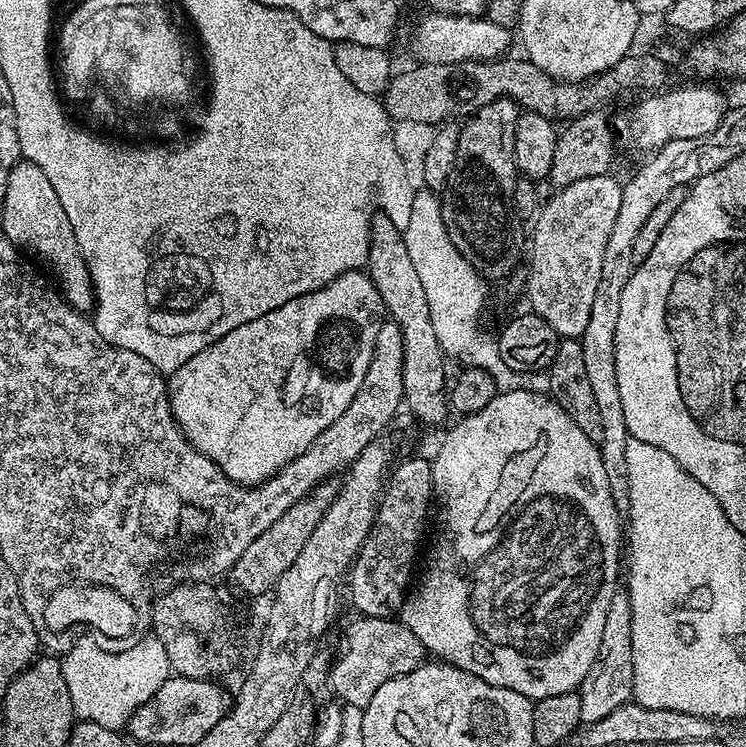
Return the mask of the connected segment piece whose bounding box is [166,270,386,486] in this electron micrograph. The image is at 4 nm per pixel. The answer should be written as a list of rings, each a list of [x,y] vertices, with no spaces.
[[[357,270],[334,278],[334,282],[330,282],[316,292],[302,294],[298,298],[278,306],[278,310],[270,310],[270,314],[262,314],[258,318],[254,318],[254,322],[246,322],[242,326],[238,326],[238,330],[230,330],[230,334],[226,334],[220,340],[215,340],[210,346],[206,346],[206,350],[198,350],[198,354],[194,354],[194,358],[190,358],[190,362],[182,362],[180,369],[167,377],[168,401],[182,434],[198,451],[206,454],[206,458],[213,460],[235,484],[245,486],[263,484],[265,480],[283,470],[287,464],[294,462],[294,458],[303,454],[334,421],[342,418],[342,410],[346,410],[346,406],[350,406],[350,402],[354,402],[354,398],[360,387],[364,385],[364,379],[370,370],[370,358],[374,358],[378,330],[384,325],[385,319],[382,294],[378,294],[367,271]]]

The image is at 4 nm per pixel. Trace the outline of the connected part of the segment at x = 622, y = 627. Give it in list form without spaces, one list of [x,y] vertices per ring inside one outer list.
[[[617,587],[614,598],[610,598],[610,614],[606,614],[606,627],[602,630],[602,646],[598,646],[598,658],[590,666],[590,674],[579,686],[582,698],[582,718],[585,724],[606,718],[618,706],[633,699],[634,650],[632,649],[632,615],[627,587]]]

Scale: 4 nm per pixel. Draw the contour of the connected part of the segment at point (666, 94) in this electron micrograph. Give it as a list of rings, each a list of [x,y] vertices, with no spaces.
[[[696,82],[689,88],[677,86],[667,91],[657,91],[655,94],[645,95],[632,108],[629,116],[615,117],[614,128],[618,133],[621,145],[633,148],[636,152],[651,154],[666,146],[668,141],[678,138],[702,138],[714,130],[727,115],[730,101],[716,88],[707,88],[707,83]]]

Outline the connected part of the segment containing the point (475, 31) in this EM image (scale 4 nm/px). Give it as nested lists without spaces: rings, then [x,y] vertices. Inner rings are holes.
[[[445,12],[423,13],[425,16],[412,28],[412,48],[422,64],[461,64],[467,60],[498,60],[514,44],[509,29],[480,16],[447,16]]]

